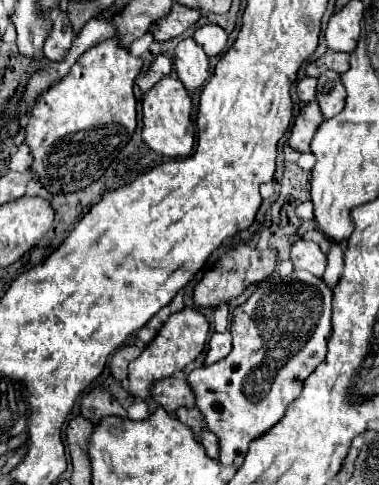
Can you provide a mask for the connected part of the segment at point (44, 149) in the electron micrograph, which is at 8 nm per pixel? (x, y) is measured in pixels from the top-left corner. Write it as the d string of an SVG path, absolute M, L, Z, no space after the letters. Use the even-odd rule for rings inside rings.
M115 36L89 48L89 52L85 52L81 60L77 60L77 64L59 84L53 84L39 96L37 106L33 108L25 126L25 144L29 144L35 160L31 170L37 172L37 178L49 192L75 192L89 186L91 182L101 178L111 160L131 140L137 116L133 82L141 72L141 66L143 60L139 56L133 56L129 48L121 46L121 40Z

